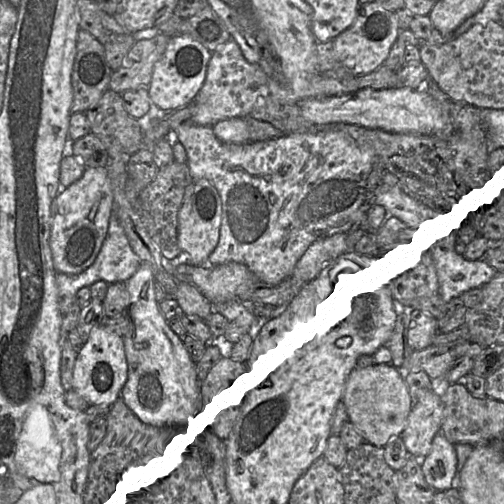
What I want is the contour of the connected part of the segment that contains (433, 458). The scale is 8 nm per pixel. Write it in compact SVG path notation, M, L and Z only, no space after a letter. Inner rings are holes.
M438 432L432 440L430 452L421 463L426 482L436 491L447 490L452 487L456 467L455 445Z

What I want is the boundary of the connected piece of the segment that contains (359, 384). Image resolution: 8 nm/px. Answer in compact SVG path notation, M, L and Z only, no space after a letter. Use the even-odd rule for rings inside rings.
M387 363L354 368L345 382L341 401L346 407L348 420L366 442L377 447L383 447L392 437L401 434L412 406L401 371Z

